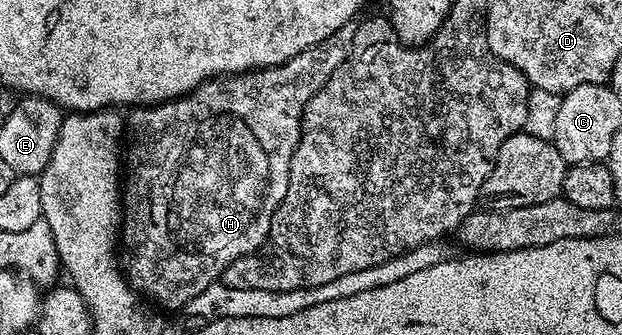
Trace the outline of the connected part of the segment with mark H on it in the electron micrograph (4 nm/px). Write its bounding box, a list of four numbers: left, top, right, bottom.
[119,22,357,309]

